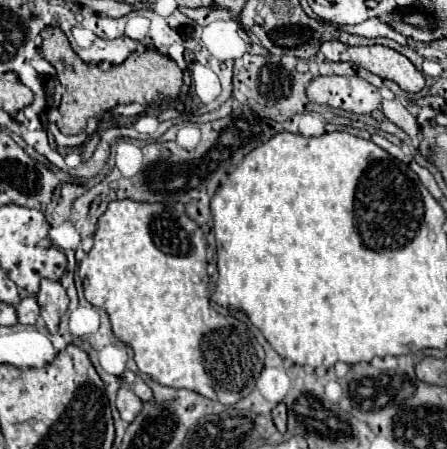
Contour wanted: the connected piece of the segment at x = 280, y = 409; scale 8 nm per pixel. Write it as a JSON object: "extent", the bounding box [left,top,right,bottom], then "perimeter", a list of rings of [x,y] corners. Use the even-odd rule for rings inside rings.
{"extent":[273,403,287,433],"perimeter":[[[279,403],[275,409],[273,409],[273,423],[275,427],[285,433],[285,425],[287,425],[287,409],[285,409],[285,403]]]}

